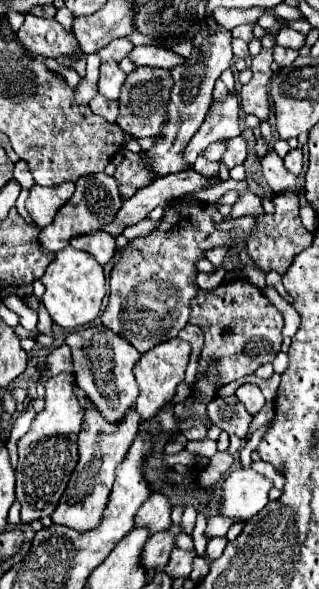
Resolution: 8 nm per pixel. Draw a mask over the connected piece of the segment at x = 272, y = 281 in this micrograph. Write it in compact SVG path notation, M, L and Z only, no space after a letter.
M270 271L266 276L266 285L267 287L272 287L277 290L277 292L286 299L290 304L292 304L292 298L288 295L288 292L284 288L281 275L276 273L275 271Z

